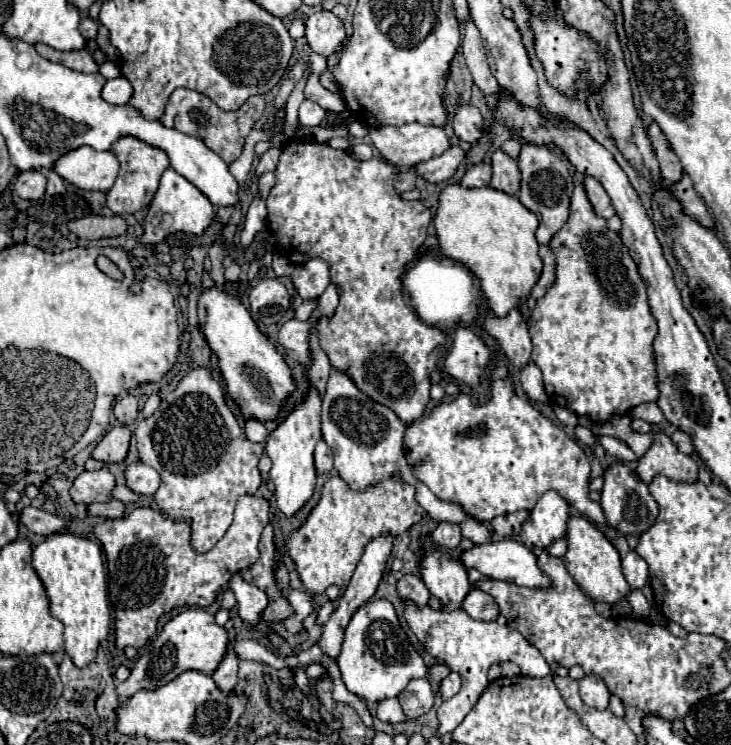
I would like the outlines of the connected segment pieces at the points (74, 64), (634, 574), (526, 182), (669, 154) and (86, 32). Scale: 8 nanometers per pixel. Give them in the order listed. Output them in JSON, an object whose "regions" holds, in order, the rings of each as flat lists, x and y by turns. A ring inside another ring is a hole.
{"regions":[[[38,43,38,45,36,45,36,51,38,51,44,59,48,59,48,61,52,61,52,63,60,63,60,65,72,69,72,71,80,71,80,73,96,73,96,71,98,71,98,65,94,63,94,59,92,59,84,49,82,49,82,51,64,53,64,51,56,51,56,49,48,47,48,45]],[[630,551,622,559,622,571,624,571,624,577,626,577,630,589,642,589,648,583,648,565,634,551]],[[526,141,522,143,520,155,518,155,518,165,522,171,522,185,520,185,520,195,518,199,522,201,524,207,528,207,540,221,536,229,536,239,540,245,548,245,552,235,566,223,568,219,568,205,572,197,572,167,564,161,560,161,554,153,550,153,546,147,538,145,528,145]],[[652,123,648,127,648,137,650,137,652,147,654,147,654,153,658,157,662,179,666,181,666,185,674,185,682,177,682,165,680,165,678,157,674,155,674,151,670,149,670,145,668,145,664,133,660,131,658,123]],[[84,17,80,21,80,33,84,39,94,39,96,37,96,31,98,31,98,23,92,21,90,17]]]}

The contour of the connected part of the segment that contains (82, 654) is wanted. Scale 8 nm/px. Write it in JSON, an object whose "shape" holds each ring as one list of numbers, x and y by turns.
{"shape":[[60,533,46,537,34,547,32,565,46,585,52,617,64,623,64,651,78,669,88,667,96,659,98,647,110,635,110,605,106,593,106,567,98,543,74,535]]}

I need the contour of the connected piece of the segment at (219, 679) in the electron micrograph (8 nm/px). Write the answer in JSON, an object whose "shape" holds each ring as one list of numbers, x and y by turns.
{"shape":[[226,653,224,659,220,661,220,665,216,667,216,671,212,673,212,679,216,681,216,685,222,689,222,691,232,691,238,683,238,657,236,653]]}

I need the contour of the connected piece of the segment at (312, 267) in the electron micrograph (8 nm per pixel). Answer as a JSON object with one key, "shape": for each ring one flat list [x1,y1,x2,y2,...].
{"shape":[[320,257,308,259,304,265,298,265,292,273,294,287,302,299,320,297,330,283,330,269,328,263]]}

